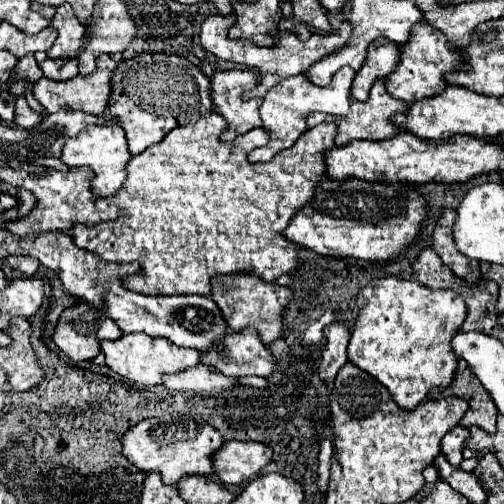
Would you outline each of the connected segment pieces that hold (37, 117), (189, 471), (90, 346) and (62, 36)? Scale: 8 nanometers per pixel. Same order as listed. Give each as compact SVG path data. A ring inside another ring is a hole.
M17 96L17 98L15 98L15 124L17 124L19 128L33 128L33 126L37 126L37 122L41 122L41 120L43 120L43 116L41 116L39 112L31 110L31 108L27 106L27 102L25 102L23 96Z
M165 416L165 418L147 418L129 428L123 438L121 454L141 472L159 472L165 484L177 484L183 476L213 474L211 454L221 448L223 438L221 434L211 426L203 424L199 430L199 424L195 420L187 420L187 416Z
M85 302L81 304L73 304L71 308L65 308L57 320L55 332L51 336L51 340L55 342L55 346L59 350L63 350L73 362L83 362L83 360L93 360L101 348L101 340L117 340L121 338L121 330L117 328L117 324L113 324L109 318L105 318L105 314L101 314L99 308L89 306Z
M61 4L51 20L51 26L57 30L55 44L47 50L51 60L71 60L77 56L81 44L85 44L85 26L79 24L71 6Z

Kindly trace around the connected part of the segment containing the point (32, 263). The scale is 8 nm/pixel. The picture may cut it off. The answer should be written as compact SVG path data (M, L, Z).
M9 256L7 264L19 272L23 272L25 276L35 276L39 270L39 260L31 258L31 256Z

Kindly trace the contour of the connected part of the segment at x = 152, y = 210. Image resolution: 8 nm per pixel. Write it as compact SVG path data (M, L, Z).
M209 112L205 116L201 116L195 124L185 124L185 126L177 126L177 130L171 130L157 146L151 146L149 150L133 156L129 160L129 166L127 166L127 178L125 178L125 186L121 186L121 190L113 196L107 198L107 202L113 202L117 208L121 208L125 212L125 216L119 216L115 220L109 220L109 222L99 222L99 224L93 224L93 226L85 226L85 224L77 224L73 226L71 230L71 238L73 242L79 246L79 248L85 248L85 250L91 250L95 252L97 256L101 256L105 262L133 262L137 260L141 264L141 274L133 274L129 278L123 278L121 284L127 286L131 292L141 292L141 294L198 294L201 296L209 296L209 280L211 276L215 274L231 274L231 272L247 272L247 274L255 274L267 282L273 282L275 278L279 278L281 274L289 274L291 270L295 270L297 266L297 252L299 252L299 246L295 246L293 242L289 244L287 238L283 236L283 230L287 228L289 220L293 218L293 214L297 212L299 206L305 206L311 198L313 198L313 192L315 192L315 186L325 178L325 162L323 162L323 154L327 150L333 148L333 140L335 140L335 126L333 124L317 124L315 128L309 128L291 148L275 154L275 158L271 158L269 162L259 162L259 164L251 164L247 162L247 152L245 150L253 150L257 146L263 146L267 140L269 140L269 132L267 130L261 130L261 128L255 128L255 130L249 130L247 134L241 134L237 136L233 142L231 142L231 148L229 144L221 142L219 140L219 134L225 130L225 120L215 114L215 112Z

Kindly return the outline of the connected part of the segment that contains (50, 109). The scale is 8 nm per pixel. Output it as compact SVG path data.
M101 54L97 58L97 70L89 76L75 76L67 82L55 82L55 80L49 80L49 78L41 78L35 88L33 88L33 94L37 98L37 102L43 106L43 110L47 114L53 114L57 112L59 108L71 108L71 110L83 110L87 114L93 114L93 116L99 116L105 108L107 108L107 98L109 98L109 78L113 74L113 70L117 68L117 62L107 56L107 54Z

